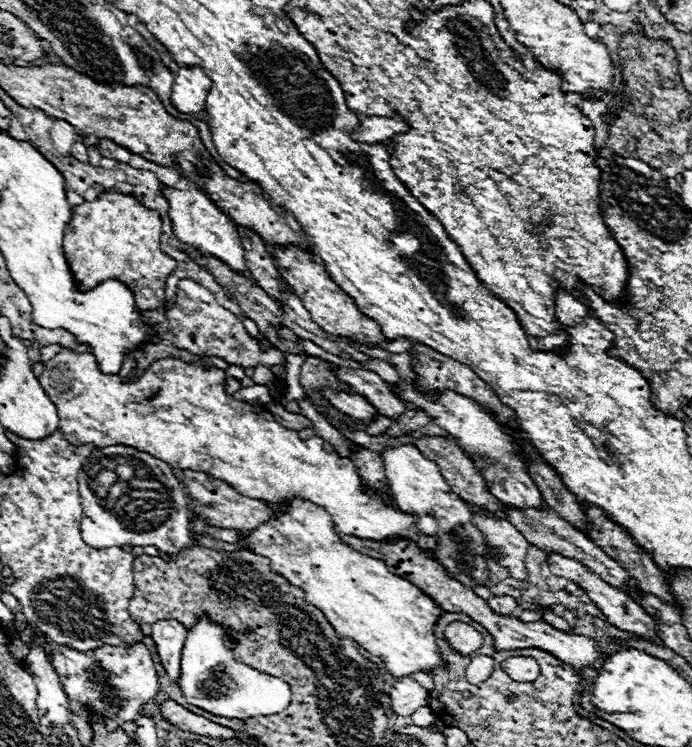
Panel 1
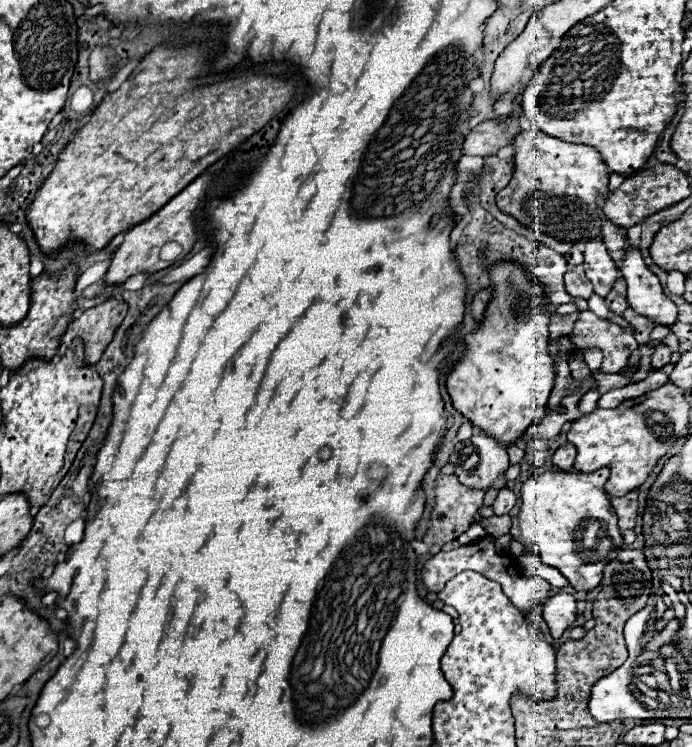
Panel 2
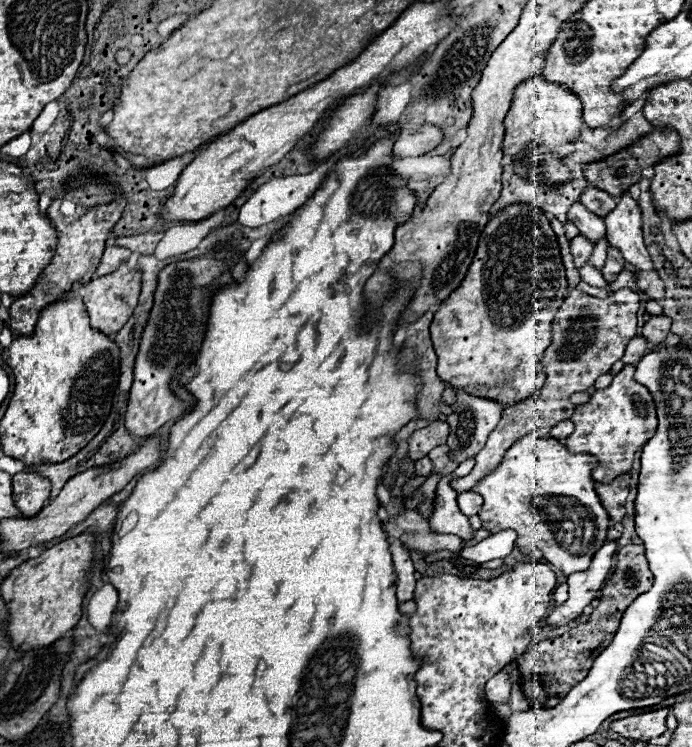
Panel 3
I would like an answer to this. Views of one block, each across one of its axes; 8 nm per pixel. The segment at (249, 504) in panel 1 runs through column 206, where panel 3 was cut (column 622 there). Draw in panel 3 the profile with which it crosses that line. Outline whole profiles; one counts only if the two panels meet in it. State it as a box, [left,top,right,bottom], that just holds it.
[596,474,630,522]

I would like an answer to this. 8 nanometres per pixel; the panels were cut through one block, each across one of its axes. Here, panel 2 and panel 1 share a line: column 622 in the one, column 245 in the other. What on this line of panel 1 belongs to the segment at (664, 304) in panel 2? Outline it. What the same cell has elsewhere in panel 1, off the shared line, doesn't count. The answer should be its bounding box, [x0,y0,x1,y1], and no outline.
[164,188,252,278]

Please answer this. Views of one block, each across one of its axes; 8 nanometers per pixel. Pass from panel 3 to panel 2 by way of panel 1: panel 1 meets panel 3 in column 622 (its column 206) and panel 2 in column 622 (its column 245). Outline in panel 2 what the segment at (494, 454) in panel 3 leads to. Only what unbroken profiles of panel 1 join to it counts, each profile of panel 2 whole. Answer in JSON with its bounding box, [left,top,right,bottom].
[570,310,638,374]

